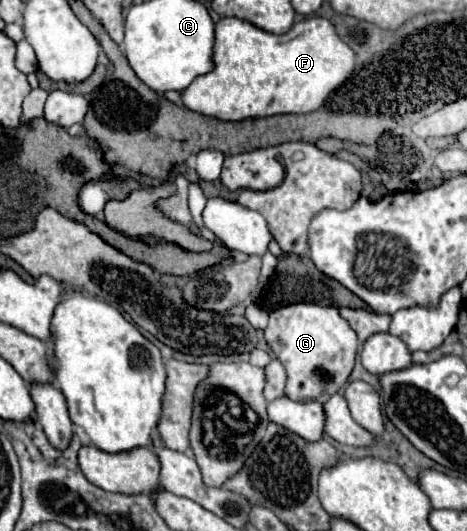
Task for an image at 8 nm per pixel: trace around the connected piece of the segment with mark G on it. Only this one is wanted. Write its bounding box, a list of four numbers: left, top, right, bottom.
[265,302,357,404]

